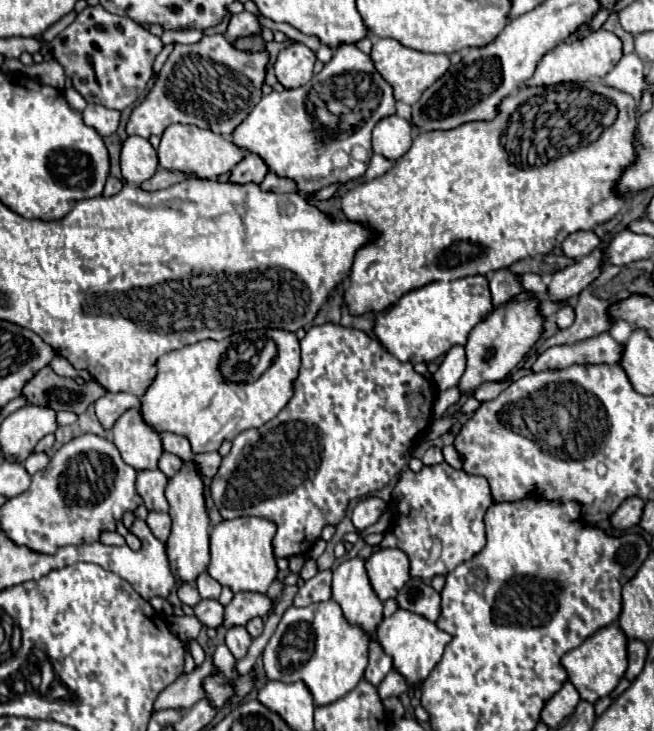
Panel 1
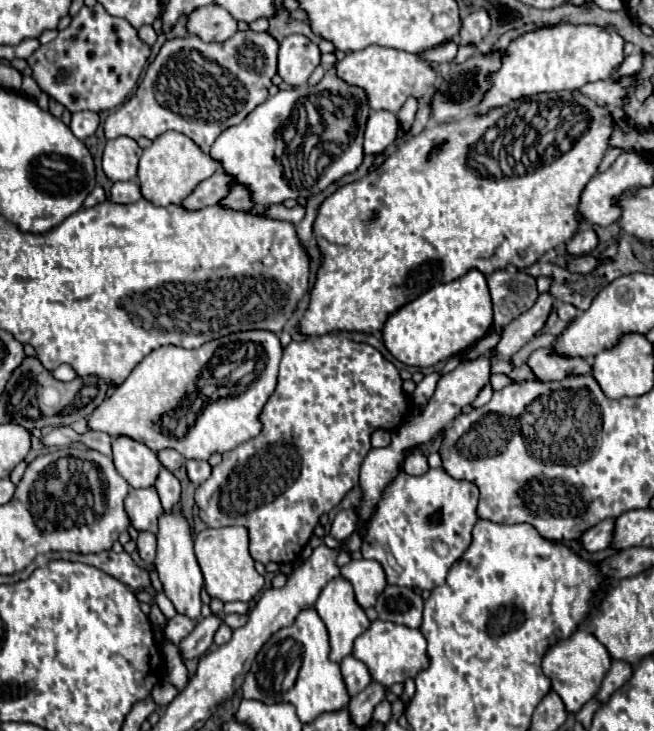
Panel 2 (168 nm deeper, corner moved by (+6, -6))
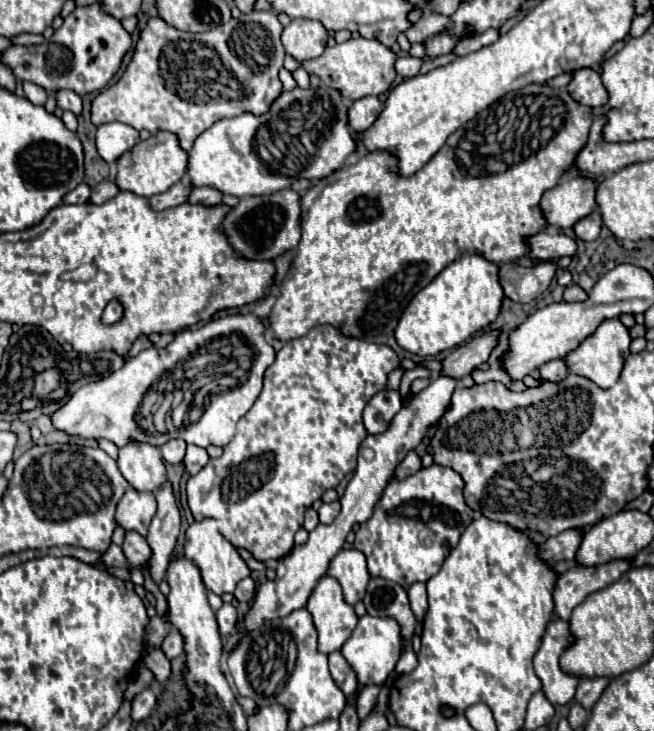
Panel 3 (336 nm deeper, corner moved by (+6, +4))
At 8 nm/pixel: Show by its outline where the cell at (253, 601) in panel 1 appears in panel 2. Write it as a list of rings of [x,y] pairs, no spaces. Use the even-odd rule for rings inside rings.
[[[209,616],[209,618],[201,618],[195,626],[195,630],[181,640],[179,644],[179,654],[181,658],[189,660],[189,658],[201,658],[209,646],[213,644],[213,634],[217,632],[217,626],[223,620],[217,616]]]

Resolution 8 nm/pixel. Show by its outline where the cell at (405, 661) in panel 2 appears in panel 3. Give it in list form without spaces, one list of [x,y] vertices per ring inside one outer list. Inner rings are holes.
[[[363,616],[359,618],[351,638],[343,644],[341,654],[355,670],[361,684],[377,684],[381,686],[387,680],[387,676],[395,670],[399,654],[403,652],[403,640],[401,640],[401,626],[395,620],[379,618],[379,616]]]

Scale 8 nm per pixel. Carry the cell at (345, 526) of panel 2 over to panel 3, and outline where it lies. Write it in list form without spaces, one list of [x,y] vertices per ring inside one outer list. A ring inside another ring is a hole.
[[[335,500],[335,502],[331,502],[331,504],[323,504],[321,508],[319,508],[319,522],[321,524],[331,524],[335,518],[337,518],[337,514],[341,512],[341,504]]]

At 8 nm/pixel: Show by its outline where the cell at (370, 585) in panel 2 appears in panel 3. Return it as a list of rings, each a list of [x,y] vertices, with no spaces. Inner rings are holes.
[[[355,548],[353,550],[341,550],[333,558],[327,574],[339,580],[339,584],[343,588],[343,596],[349,604],[357,604],[365,596],[365,588],[371,580],[365,554],[355,550]]]

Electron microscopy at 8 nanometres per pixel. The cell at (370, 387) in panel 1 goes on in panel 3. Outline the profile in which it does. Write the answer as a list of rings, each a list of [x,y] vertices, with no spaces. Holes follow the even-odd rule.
[[[323,324],[323,326],[315,326],[309,334],[301,336],[301,338],[295,338],[295,340],[289,340],[283,344],[283,348],[277,352],[277,358],[275,362],[267,368],[265,372],[265,382],[263,382],[263,390],[259,394],[259,398],[255,400],[253,408],[237,422],[237,434],[235,438],[223,448],[223,456],[221,458],[215,458],[215,460],[209,460],[211,462],[211,470],[209,470],[209,464],[197,474],[197,476],[191,476],[189,482],[187,482],[187,502],[189,502],[189,508],[195,516],[195,520],[203,520],[203,518],[215,518],[219,520],[219,530],[221,534],[237,548],[245,548],[249,550],[257,560],[265,562],[265,560],[279,560],[281,556],[289,554],[291,548],[293,548],[293,536],[295,532],[303,526],[303,520],[305,516],[305,510],[321,498],[321,494],[329,488],[337,488],[337,484],[349,474],[355,470],[357,466],[357,452],[359,452],[359,446],[361,442],[365,440],[367,436],[367,430],[363,426],[363,408],[365,404],[371,400],[371,396],[375,396],[377,392],[385,390],[387,388],[387,376],[389,372],[393,372],[395,368],[399,366],[399,358],[397,354],[385,346],[385,344],[373,344],[373,342],[363,342],[359,338],[351,338],[351,336],[345,336],[339,328],[333,328],[329,324]]]

